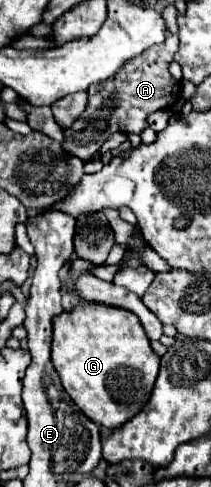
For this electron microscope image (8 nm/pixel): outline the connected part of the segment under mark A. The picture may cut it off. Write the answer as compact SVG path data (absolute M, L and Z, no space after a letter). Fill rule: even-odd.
M166 34L166 40L160 44L160 46L152 46L148 50L144 50L140 56L128 60L112 78L104 80L104 82L98 82L98 84L92 84L88 88L88 110L84 112L84 118L78 118L68 130L64 130L64 152L70 154L70 156L76 156L80 158L82 162L88 162L92 160L92 156L102 148L102 144L106 142L106 138L112 134L112 132L136 132L140 134L148 124L146 124L146 116L150 112L156 112L156 110L166 110L170 106L174 106L174 102L180 100L180 82L176 82L170 72L168 72L168 64L172 62L174 54L178 50L178 36L176 34Z

